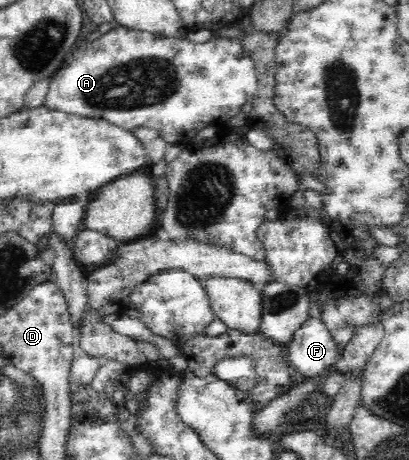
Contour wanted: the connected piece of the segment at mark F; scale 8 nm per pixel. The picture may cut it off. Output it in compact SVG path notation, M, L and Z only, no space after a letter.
M310 317L287 344L285 359L306 378L317 378L336 369L344 347L322 318Z

